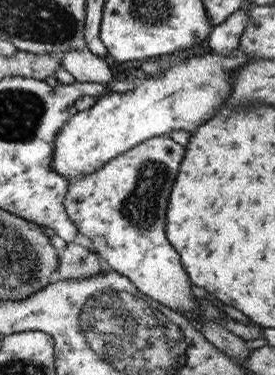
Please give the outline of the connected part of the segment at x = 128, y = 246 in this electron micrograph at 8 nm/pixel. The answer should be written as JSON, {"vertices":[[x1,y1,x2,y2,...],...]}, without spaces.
{"vertices":[[165,135,142,142,127,153,113,158,95,173,87,173,75,179,75,182,71,181,64,198,64,209,69,220,77,228,79,239,85,238,93,242,94,250,97,250,96,253,104,259,104,264,108,268,114,269,121,276,126,276,142,294,147,294,163,306,169,306,192,324,193,320,197,322,206,318,199,311,199,301,195,297,198,290,189,280,179,253,167,239,165,221,170,192,183,161,185,149,186,147]]}

